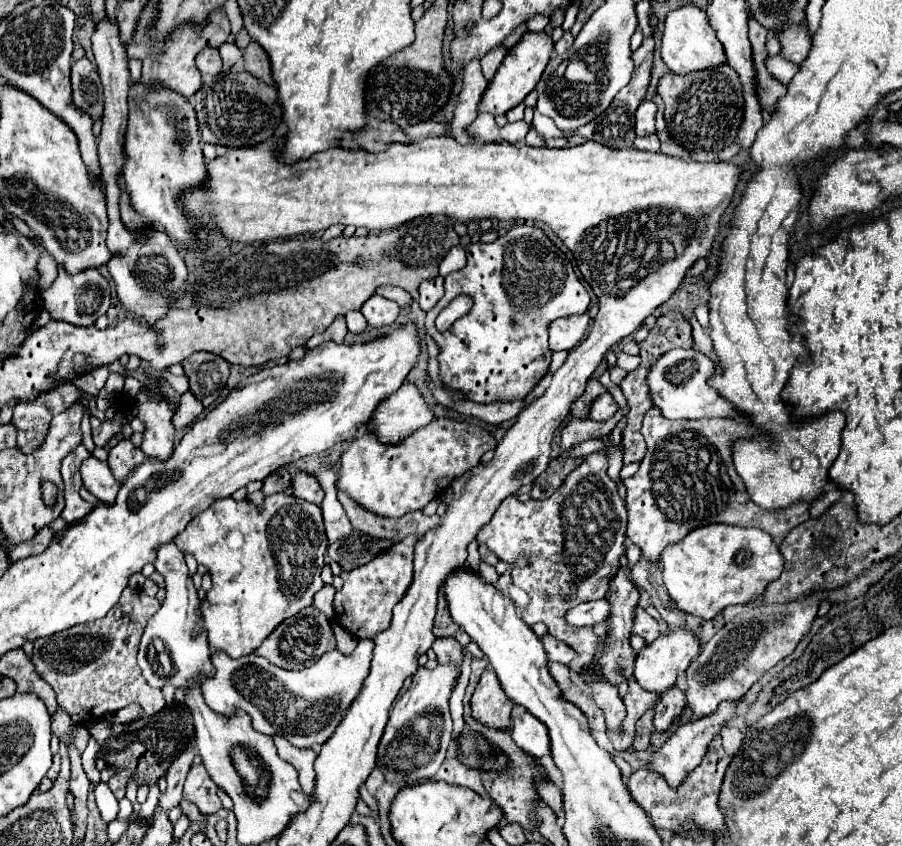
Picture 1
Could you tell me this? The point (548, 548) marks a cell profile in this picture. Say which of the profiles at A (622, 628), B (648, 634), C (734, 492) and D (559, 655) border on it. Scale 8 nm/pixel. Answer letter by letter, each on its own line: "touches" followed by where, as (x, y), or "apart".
A: touches (612, 579)
B: apart
C: touches (627, 517)
D: touches (566, 645)

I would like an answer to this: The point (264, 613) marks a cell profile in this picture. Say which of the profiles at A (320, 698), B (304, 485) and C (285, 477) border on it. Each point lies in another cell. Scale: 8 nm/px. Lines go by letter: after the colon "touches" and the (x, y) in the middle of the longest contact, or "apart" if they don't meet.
A: touches (230, 656)
B: touches (303, 499)
C: touches (277, 493)

